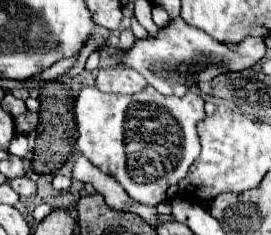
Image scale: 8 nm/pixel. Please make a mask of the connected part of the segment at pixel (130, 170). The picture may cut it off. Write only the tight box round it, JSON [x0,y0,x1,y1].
[76,86,204,206]

